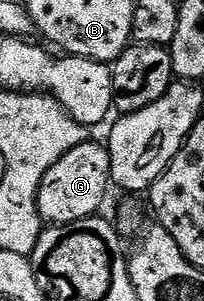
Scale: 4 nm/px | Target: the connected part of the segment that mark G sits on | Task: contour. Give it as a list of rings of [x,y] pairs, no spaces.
[[[86,142],[75,146],[75,150],[67,150],[47,174],[43,174],[43,182],[39,186],[37,205],[42,221],[46,225],[70,224],[79,222],[88,216],[98,215],[105,200],[105,191],[111,188],[111,158],[109,149],[104,143]]]

